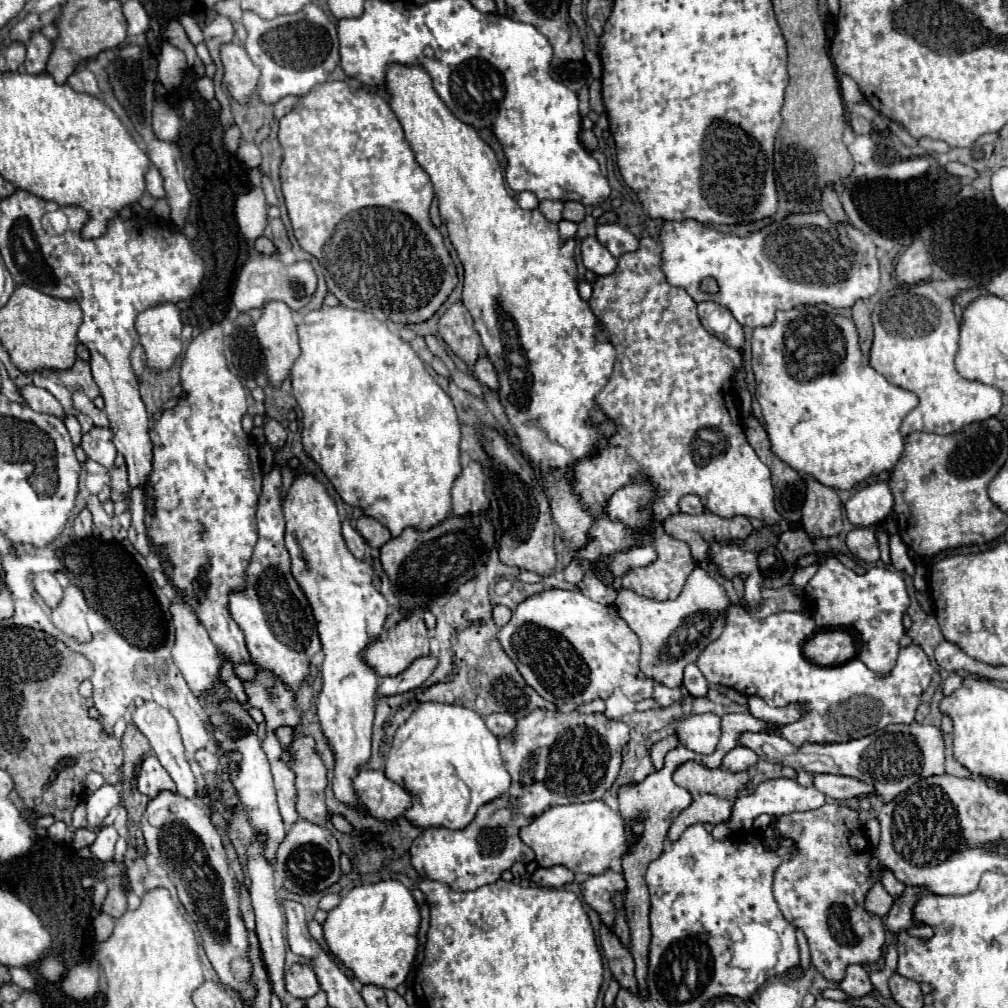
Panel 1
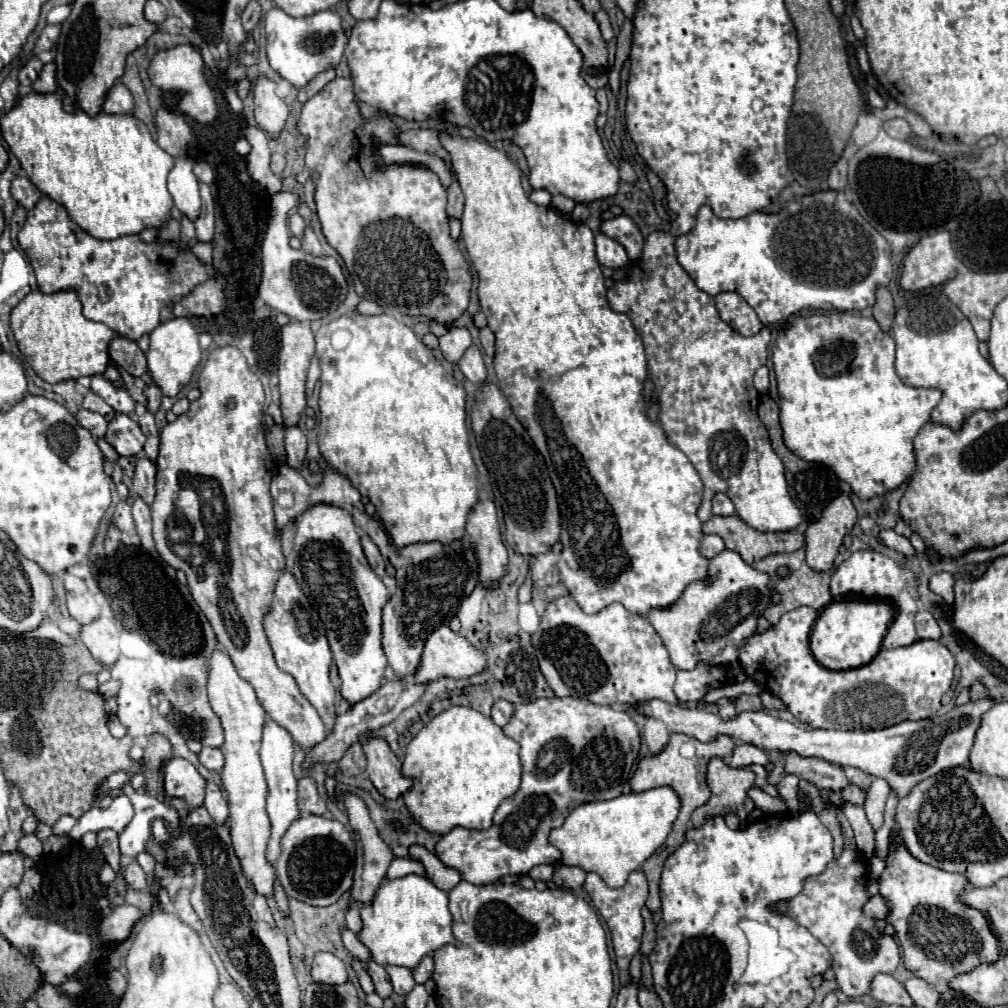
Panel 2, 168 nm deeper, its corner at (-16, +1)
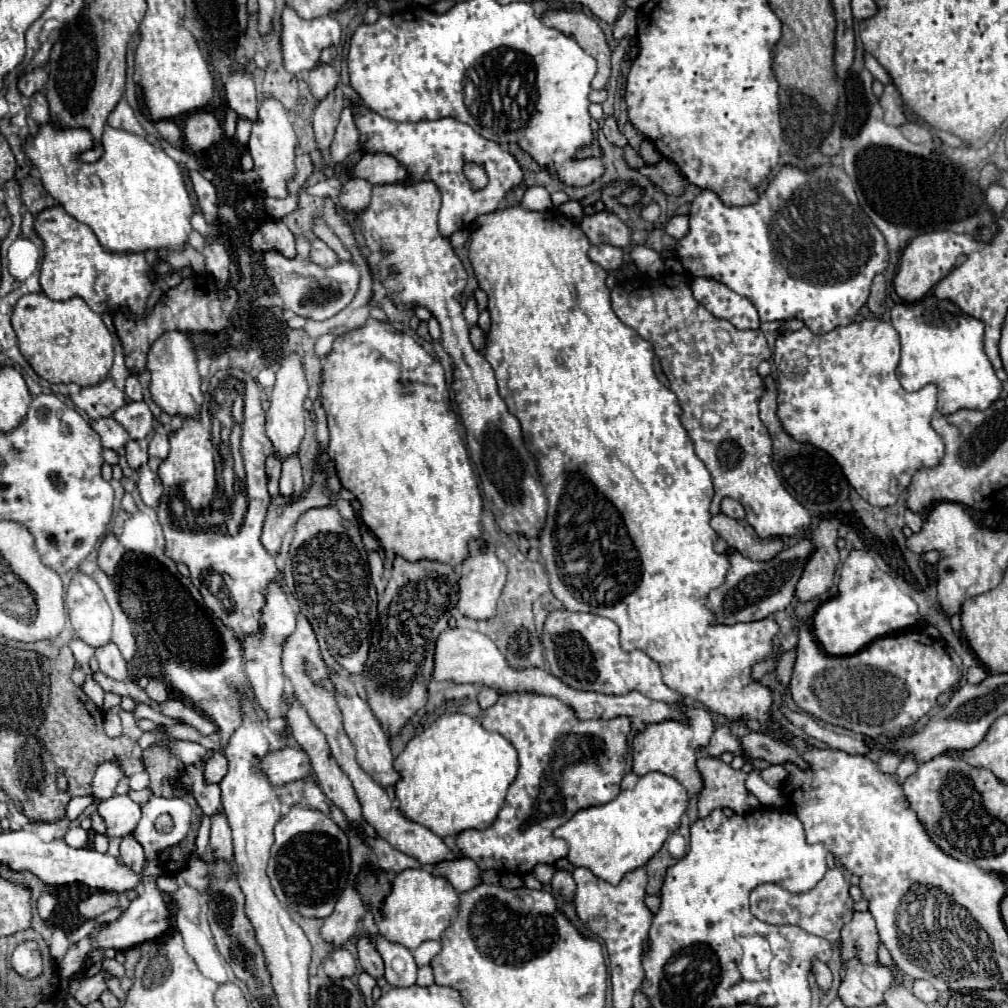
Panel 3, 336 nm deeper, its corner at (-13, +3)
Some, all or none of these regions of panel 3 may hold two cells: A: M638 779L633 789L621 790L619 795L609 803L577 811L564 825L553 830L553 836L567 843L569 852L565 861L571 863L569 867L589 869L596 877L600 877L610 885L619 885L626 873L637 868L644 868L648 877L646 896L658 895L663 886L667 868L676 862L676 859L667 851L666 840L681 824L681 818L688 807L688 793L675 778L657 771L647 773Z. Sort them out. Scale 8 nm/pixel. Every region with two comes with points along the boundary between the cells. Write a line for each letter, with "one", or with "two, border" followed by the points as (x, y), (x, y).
A: two, border (665, 844), (644, 864), (644, 867)

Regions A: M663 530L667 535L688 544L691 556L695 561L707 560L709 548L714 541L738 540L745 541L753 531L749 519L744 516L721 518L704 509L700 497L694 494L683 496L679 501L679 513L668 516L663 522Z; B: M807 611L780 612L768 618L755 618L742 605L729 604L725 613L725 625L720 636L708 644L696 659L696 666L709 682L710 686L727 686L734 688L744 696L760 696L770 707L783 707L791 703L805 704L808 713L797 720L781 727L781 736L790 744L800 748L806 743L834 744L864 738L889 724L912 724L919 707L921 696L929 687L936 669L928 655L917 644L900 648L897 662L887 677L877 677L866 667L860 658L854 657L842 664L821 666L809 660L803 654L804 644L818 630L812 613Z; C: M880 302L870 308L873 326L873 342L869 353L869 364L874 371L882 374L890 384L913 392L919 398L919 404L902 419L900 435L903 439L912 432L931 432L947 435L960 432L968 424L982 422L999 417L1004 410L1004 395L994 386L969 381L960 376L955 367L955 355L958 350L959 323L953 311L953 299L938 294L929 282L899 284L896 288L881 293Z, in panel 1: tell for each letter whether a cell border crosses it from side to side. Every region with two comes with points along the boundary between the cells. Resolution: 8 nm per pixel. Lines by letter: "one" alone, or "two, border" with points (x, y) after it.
A: two, border (704, 511), (692, 514), (679, 513)
B: one
C: one

